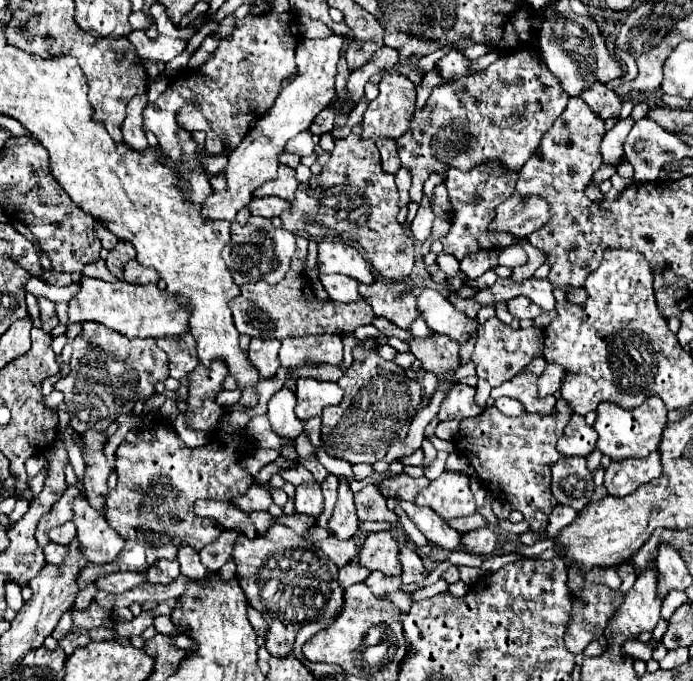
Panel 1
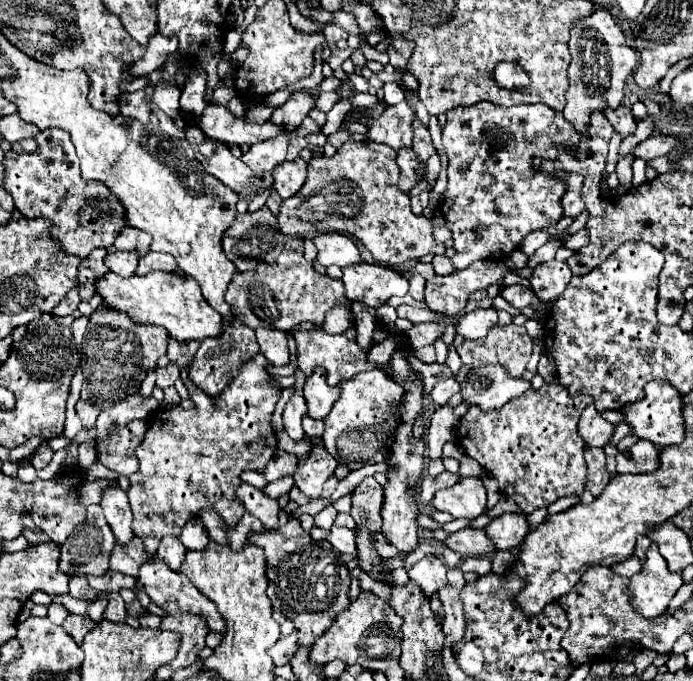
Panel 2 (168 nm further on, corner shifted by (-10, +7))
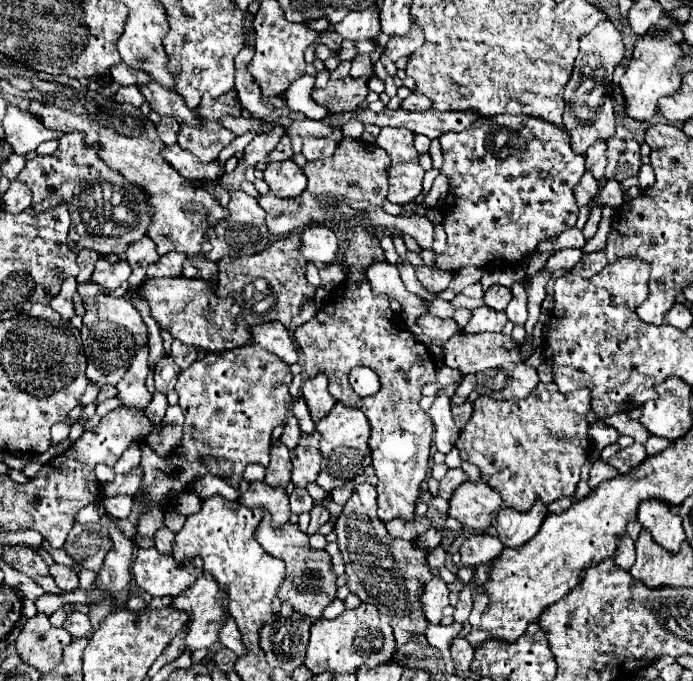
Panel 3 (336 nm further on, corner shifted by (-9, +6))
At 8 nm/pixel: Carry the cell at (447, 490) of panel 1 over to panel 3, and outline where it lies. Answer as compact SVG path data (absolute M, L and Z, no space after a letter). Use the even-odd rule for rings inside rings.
M464 482L452 494L448 516L456 518L466 528L488 530L496 520L500 506L502 498L486 482Z

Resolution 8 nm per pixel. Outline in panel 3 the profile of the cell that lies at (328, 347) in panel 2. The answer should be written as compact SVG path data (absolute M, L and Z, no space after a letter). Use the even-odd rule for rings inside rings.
M356 224L352 228L348 228L346 234L346 250L344 250L344 264L350 268L350 276L346 278L346 282L342 282L340 286L336 286L324 306L316 312L316 316L312 320L308 320L306 324L298 326L294 336L298 340L298 346L302 350L304 359L304 368L307 376L316 376L316 374L326 374L330 380L330 394L344 406L354 406L358 410L362 410L370 422L370 456L372 456L372 466L374 472L378 476L378 516L388 522L392 518L406 518L412 520L414 518L414 504L420 496L420 484L426 478L428 472L428 456L430 456L430 446L432 446L432 418L420 408L420 398L422 398L422 388L426 384L436 382L436 364L434 364L434 356L430 354L430 350L414 338L414 334L410 332L410 328L406 326L406 322L402 320L400 314L392 312L386 296L374 296L370 282L366 280L366 268L370 268L370 264L376 262L386 262L384 250L380 248L378 238L372 234L370 226L364 224ZM354 366L363 366L372 368L378 378L380 378L380 390L376 396L358 396L348 382L348 374Z

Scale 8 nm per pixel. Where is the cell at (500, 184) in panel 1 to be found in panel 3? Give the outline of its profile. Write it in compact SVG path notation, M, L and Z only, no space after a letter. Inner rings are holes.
M484 116L466 132L450 132L440 136L444 166L442 174L448 176L450 190L444 200L444 228L448 236L448 250L436 254L436 268L456 272L464 266L484 268L488 264L518 266L536 252L544 240L558 238L564 230L574 228L578 220L578 204L574 188L584 174L584 156L574 154L566 128L558 128L540 118L518 116Z

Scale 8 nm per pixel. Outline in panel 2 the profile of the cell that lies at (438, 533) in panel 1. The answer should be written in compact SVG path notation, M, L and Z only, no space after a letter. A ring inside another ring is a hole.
M465 527L465 529L459 529L459 531L451 533L443 543L449 549L461 553L463 557L481 557L485 553L495 551L495 547L487 539L485 531L483 529L473 529L473 527Z

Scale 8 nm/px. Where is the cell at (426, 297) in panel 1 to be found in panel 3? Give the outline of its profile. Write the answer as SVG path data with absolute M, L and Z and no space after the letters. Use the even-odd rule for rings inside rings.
M486 306L474 308L472 310L472 318L468 320L468 324L462 328L464 334L478 334L478 332L502 332L504 324L508 322L504 312L498 310L490 310Z

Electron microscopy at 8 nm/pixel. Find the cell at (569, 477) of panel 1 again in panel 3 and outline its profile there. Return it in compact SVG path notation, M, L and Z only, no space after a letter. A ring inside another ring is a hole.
M598 460L596 464L592 464L592 470L590 470L590 480L588 480L588 484L590 484L590 488L594 490L600 482L604 482L604 480L610 480L610 478L616 478L618 476L618 470L616 468L612 468L610 464L606 464L606 462L602 462L602 460Z

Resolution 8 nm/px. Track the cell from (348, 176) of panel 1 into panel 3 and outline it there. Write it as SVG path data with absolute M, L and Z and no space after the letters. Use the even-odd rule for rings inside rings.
M342 138L336 152L324 160L308 162L304 168L308 178L308 188L298 198L276 198L274 194L260 196L258 202L266 212L266 226L274 236L286 236L290 232L302 230L306 226L316 226L324 220L350 220L350 216L366 216L368 224L382 230L406 232L418 246L430 248L434 240L434 226L426 216L390 216L380 206L386 200L388 176L386 168L390 166L388 154L372 142L358 138Z

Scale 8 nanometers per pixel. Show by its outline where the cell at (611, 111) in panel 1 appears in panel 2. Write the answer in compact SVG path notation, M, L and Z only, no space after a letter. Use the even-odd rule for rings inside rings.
M617 107L617 109L607 109L607 111L603 111L603 115L611 121L611 125L613 125L613 129L621 135L621 137L625 137L627 133L631 133L633 129L635 129L635 119L633 119L633 113L631 113L631 109L627 109L627 107Z

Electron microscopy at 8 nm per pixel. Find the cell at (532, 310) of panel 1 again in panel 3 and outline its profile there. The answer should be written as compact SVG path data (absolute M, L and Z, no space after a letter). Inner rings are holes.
M494 284L492 288L488 288L484 292L484 306L494 308L494 310L506 310L510 300L512 300L510 288L504 288L504 286L498 286L498 284Z

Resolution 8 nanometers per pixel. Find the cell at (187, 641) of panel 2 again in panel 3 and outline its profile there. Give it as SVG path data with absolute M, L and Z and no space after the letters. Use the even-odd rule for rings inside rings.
M202 574L190 588L186 588L186 592L172 598L170 608L188 612L192 616L190 630L186 636L186 648L190 648L190 650L210 648L218 640L218 632L222 630L222 620L226 620L226 616L230 616L226 612L226 592L222 588L218 588L218 584L214 584L214 576L206 576L206 574Z

